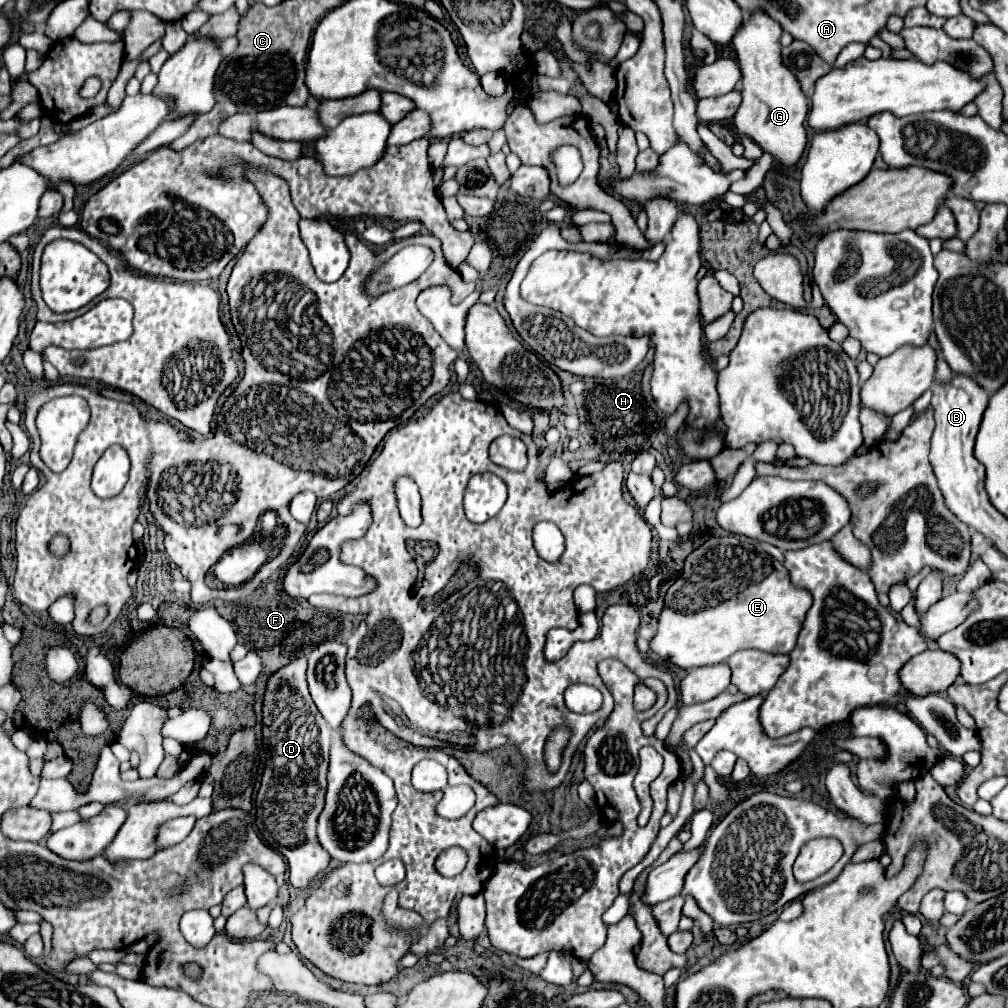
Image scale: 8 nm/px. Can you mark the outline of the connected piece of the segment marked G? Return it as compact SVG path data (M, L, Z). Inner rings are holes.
M754 13L732 41L742 71L742 103L734 115L734 129L770 153L780 167L790 169L800 161L808 143L804 127L808 103L796 77L782 65L780 35L782 29L774 19L766 13Z

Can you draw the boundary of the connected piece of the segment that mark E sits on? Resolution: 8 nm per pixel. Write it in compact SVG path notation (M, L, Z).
M744 535L710 537L686 557L680 579L674 581L664 595L664 609L658 617L658 629L650 641L650 651L686 671L726 663L728 657L740 649L758 649L764 653L784 655L792 651L792 645L796 645L800 625L810 605L810 593L796 589L790 583L784 565L762 551L758 541Z

